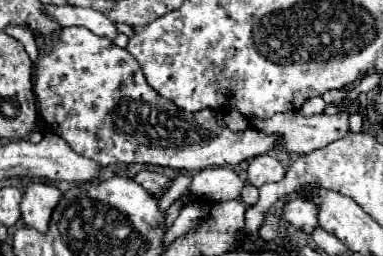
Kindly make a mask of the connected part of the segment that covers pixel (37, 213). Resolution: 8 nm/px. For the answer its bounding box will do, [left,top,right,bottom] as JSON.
[21,182,61,232]

